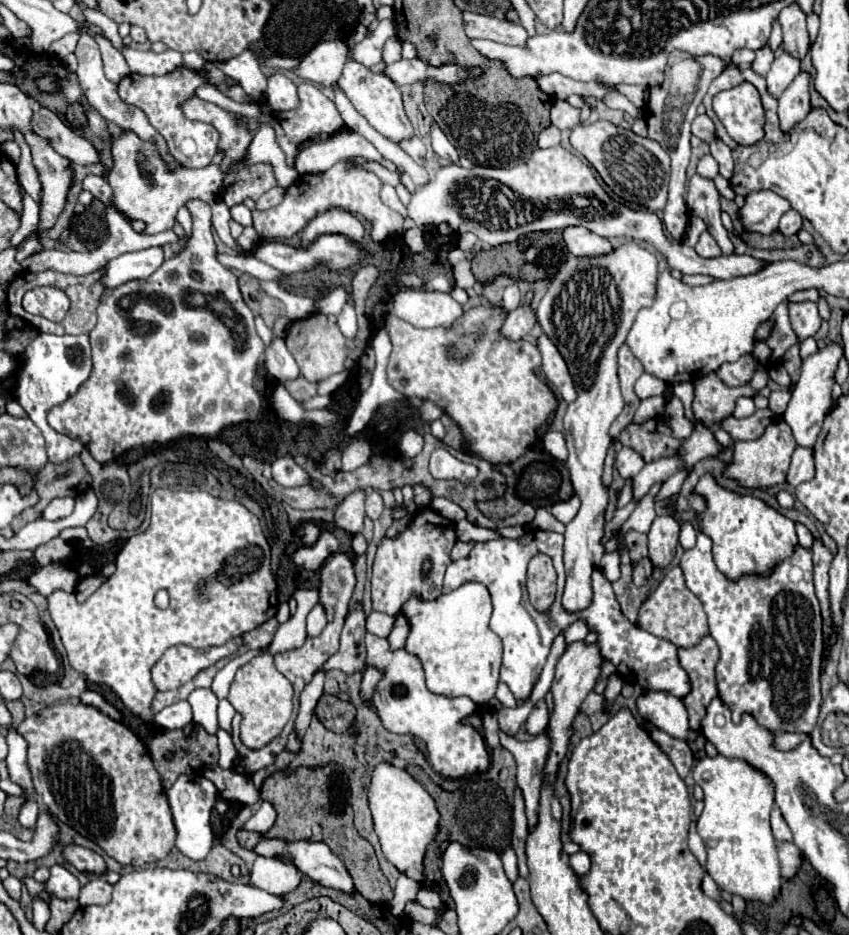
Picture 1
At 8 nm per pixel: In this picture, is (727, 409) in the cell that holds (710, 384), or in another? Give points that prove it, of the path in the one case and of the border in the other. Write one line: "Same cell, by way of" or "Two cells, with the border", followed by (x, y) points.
Same cell, by way of (720, 387)

